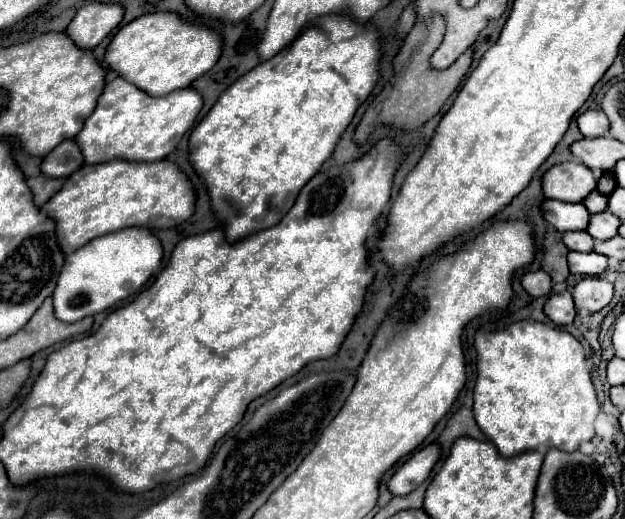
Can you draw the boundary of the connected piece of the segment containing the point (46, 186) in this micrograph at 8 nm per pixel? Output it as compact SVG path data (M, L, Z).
M38 175L38 177L28 177L27 183L32 189L36 207L42 207L62 187L64 179L46 179L44 175Z

